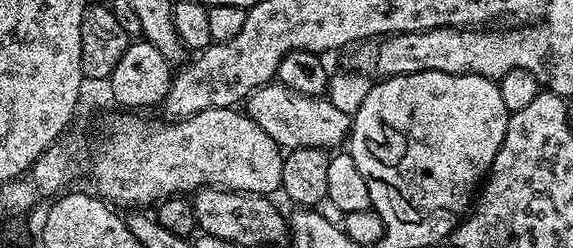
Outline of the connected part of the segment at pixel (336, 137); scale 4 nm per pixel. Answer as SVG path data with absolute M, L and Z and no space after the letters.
M271 83L261 85L244 102L244 112L251 117L283 150L325 149L333 150L350 135L351 114L340 111L333 100L325 96L305 97L300 91L288 91L288 87Z

